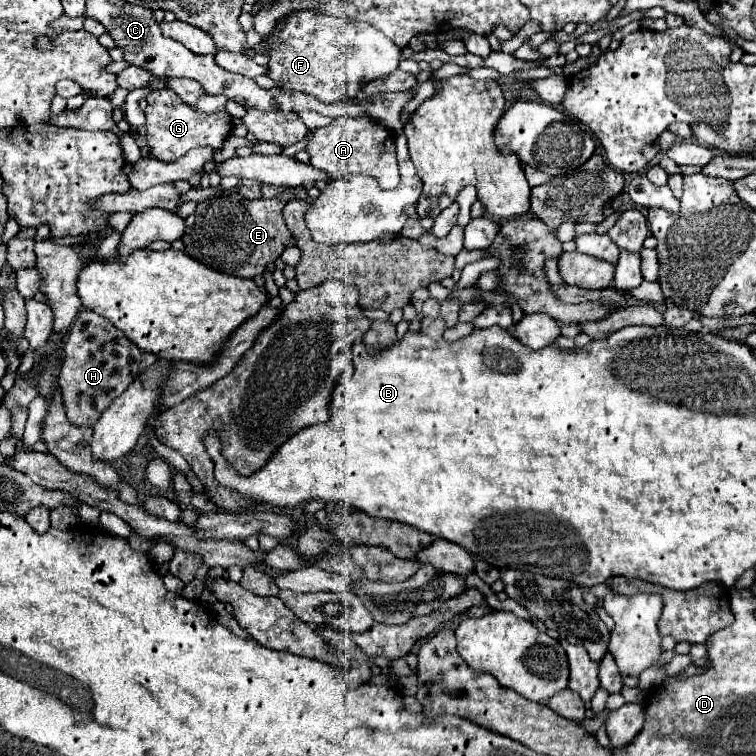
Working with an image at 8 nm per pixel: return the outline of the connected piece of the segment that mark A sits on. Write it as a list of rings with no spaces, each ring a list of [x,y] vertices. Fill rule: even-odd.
[[[371,116],[335,118],[329,126],[319,128],[309,136],[305,150],[311,156],[311,164],[327,172],[331,180],[343,178],[347,174],[365,174],[373,176],[383,190],[394,189],[399,184],[399,168],[395,158],[395,132],[377,118]]]

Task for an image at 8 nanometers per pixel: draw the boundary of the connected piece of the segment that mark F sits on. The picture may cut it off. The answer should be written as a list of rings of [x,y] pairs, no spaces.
[[[299,10],[285,18],[285,26],[269,32],[263,36],[263,48],[261,54],[269,56],[269,70],[267,76],[275,82],[279,82],[281,90],[299,90],[309,96],[315,96],[323,102],[335,102],[343,98],[355,98],[359,88],[365,82],[371,82],[375,78],[381,78],[389,72],[393,72],[399,66],[401,60],[401,48],[391,42],[383,32],[375,30],[367,22],[351,20],[351,18],[339,18],[329,14],[319,14],[315,10]]]

